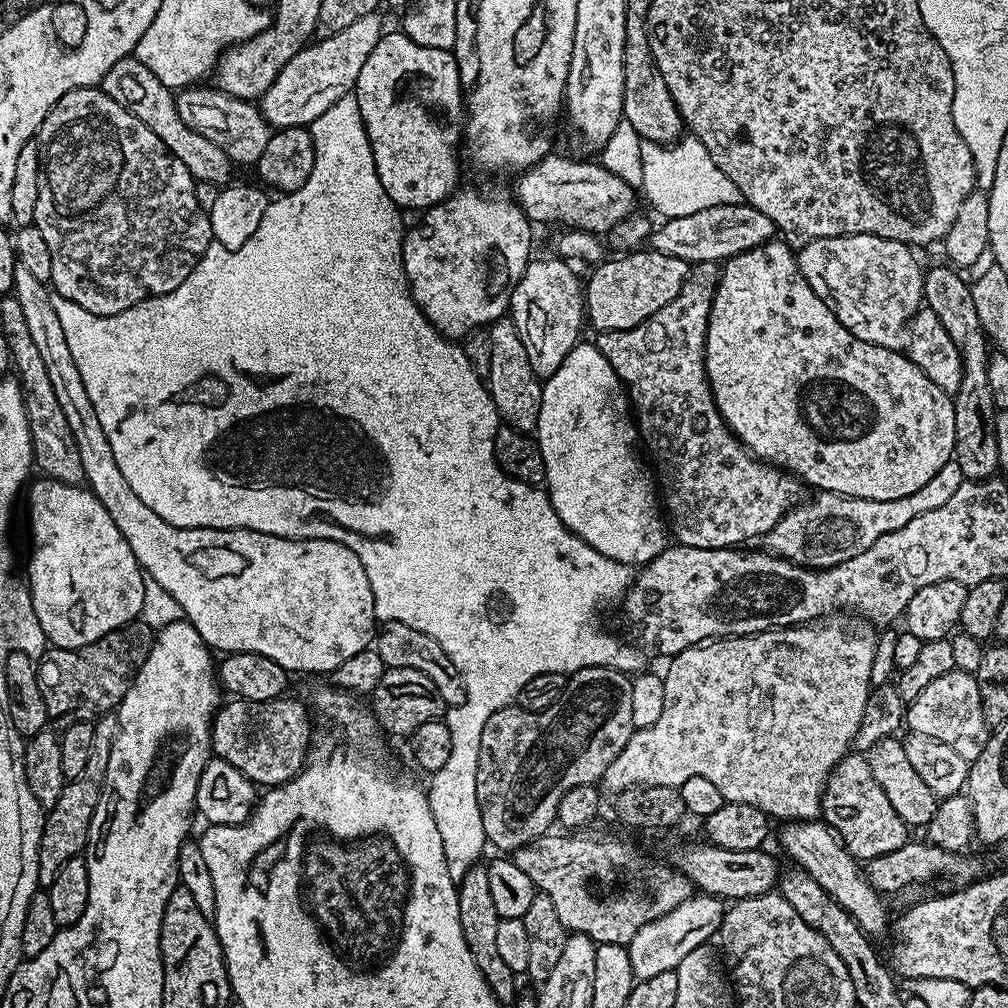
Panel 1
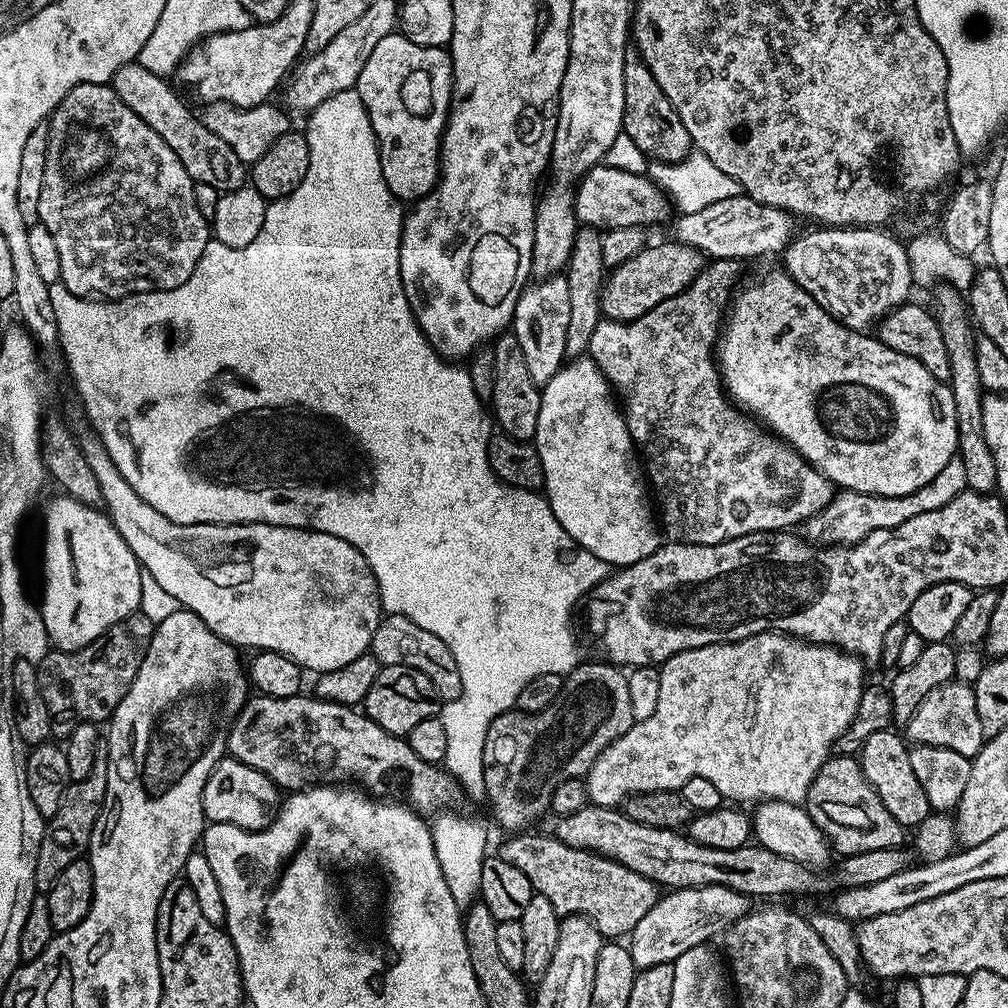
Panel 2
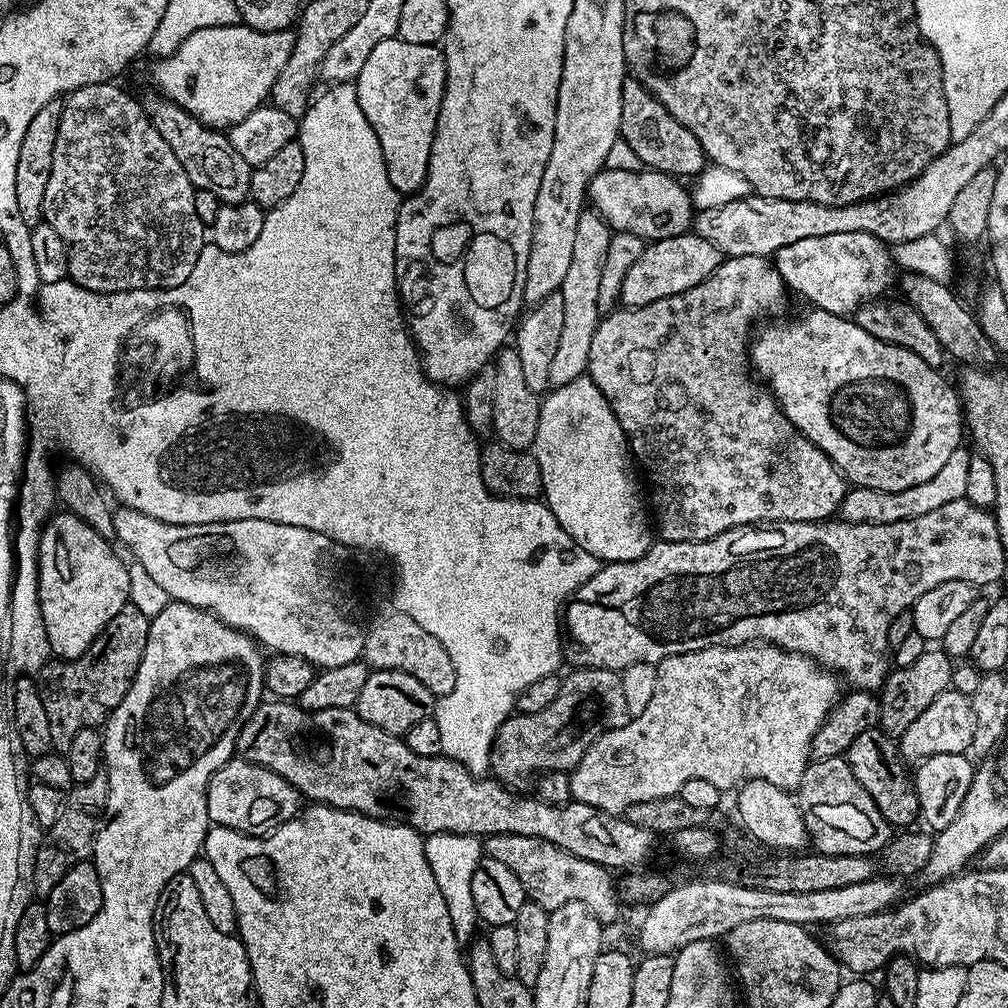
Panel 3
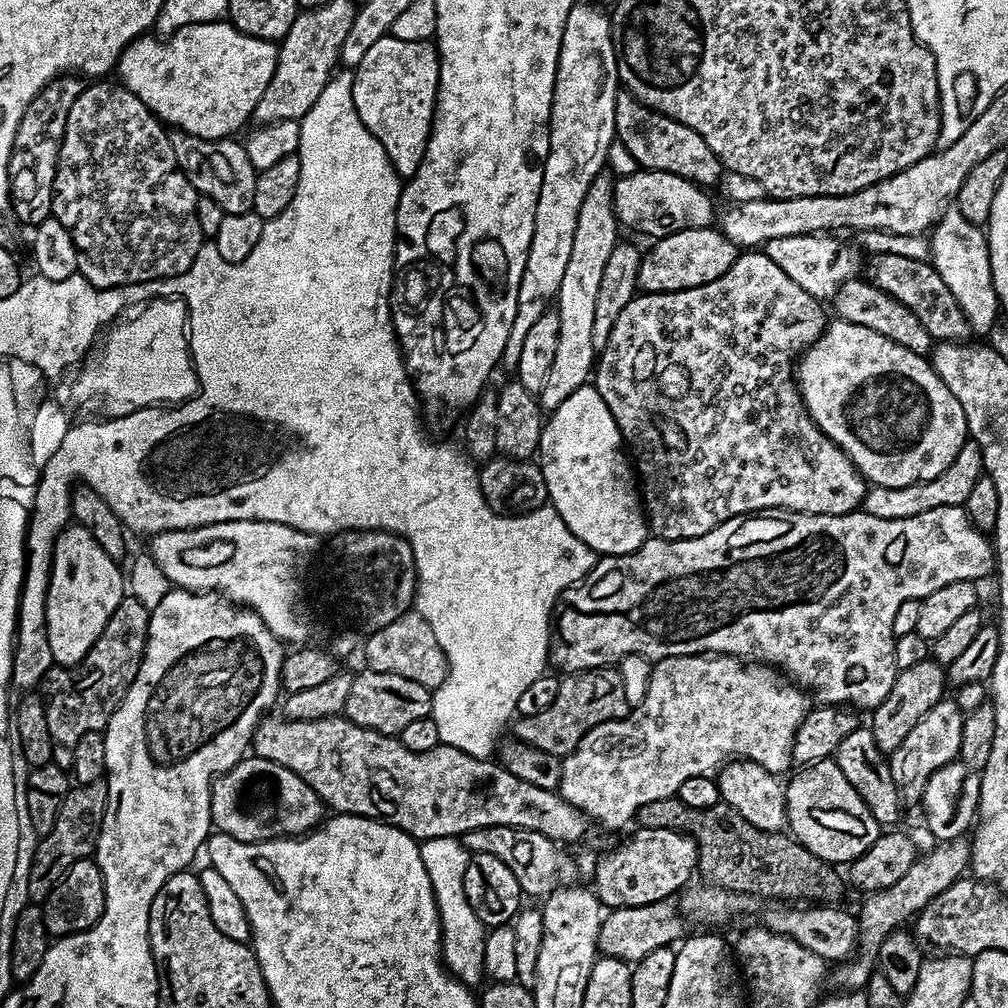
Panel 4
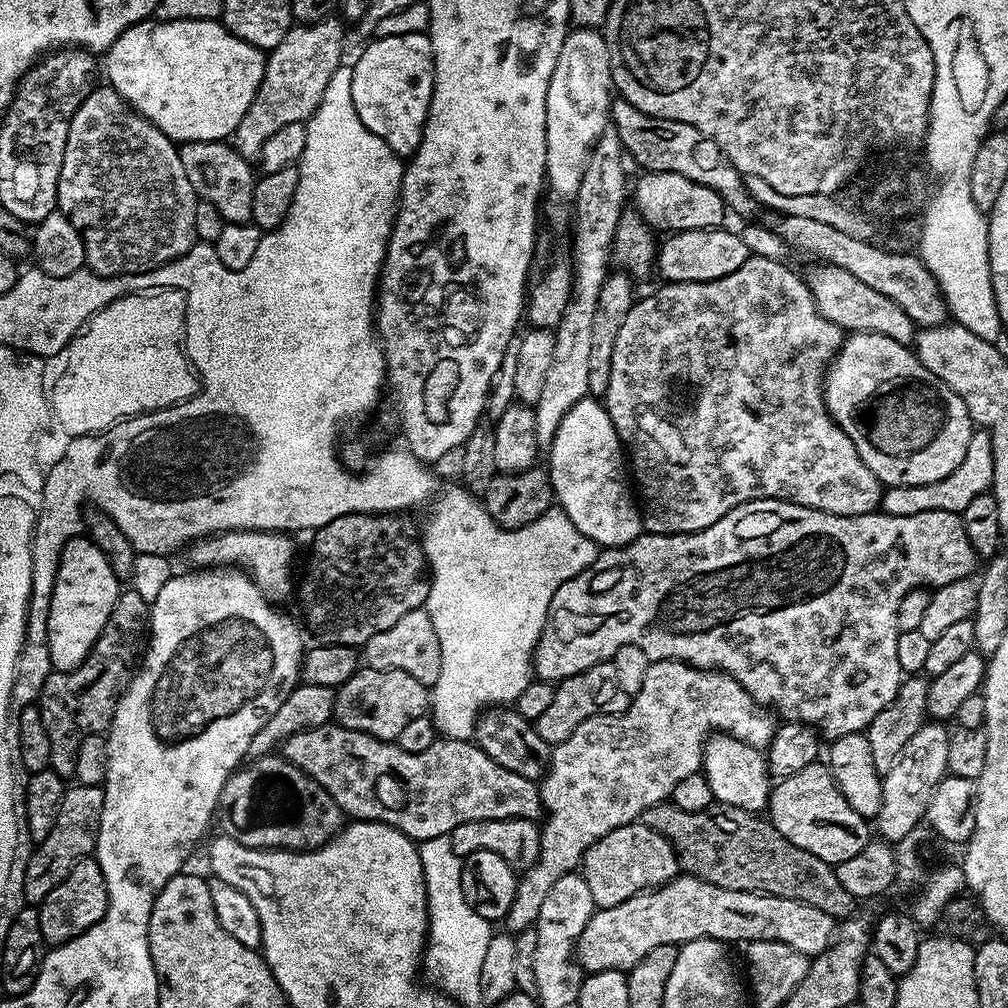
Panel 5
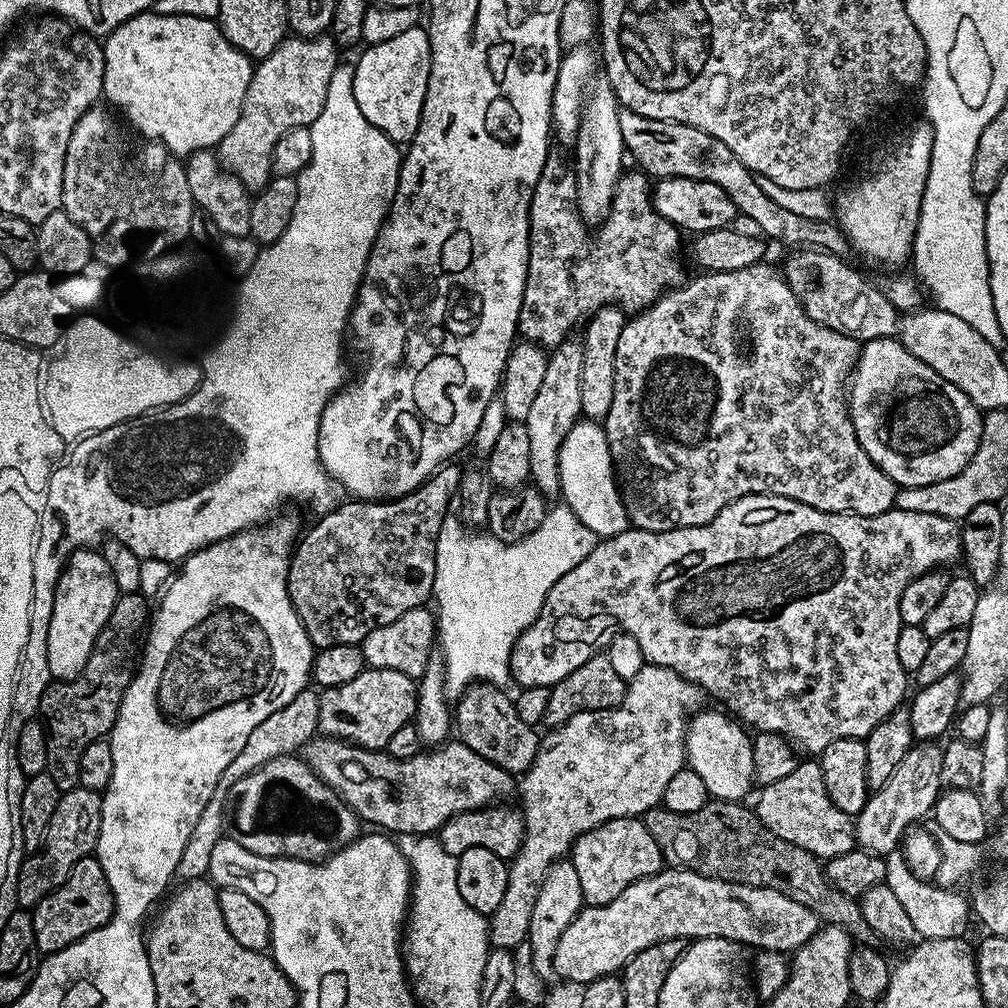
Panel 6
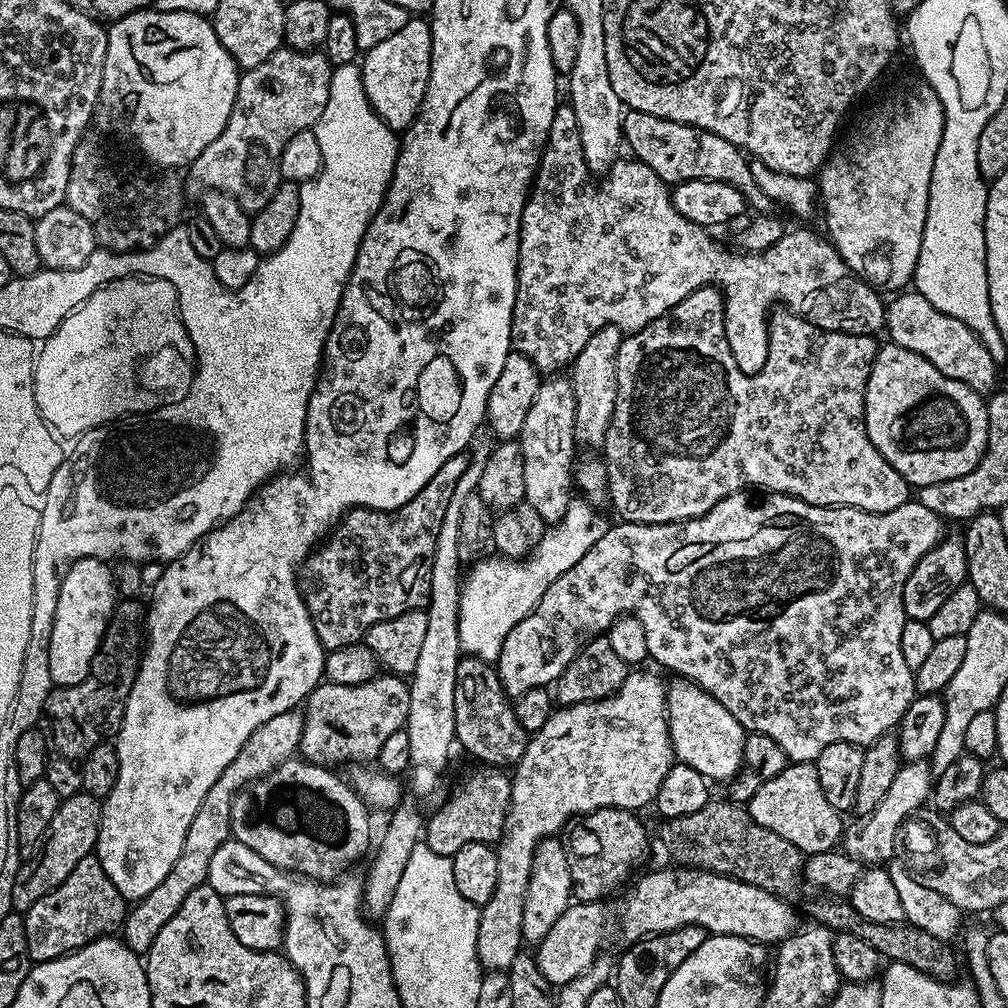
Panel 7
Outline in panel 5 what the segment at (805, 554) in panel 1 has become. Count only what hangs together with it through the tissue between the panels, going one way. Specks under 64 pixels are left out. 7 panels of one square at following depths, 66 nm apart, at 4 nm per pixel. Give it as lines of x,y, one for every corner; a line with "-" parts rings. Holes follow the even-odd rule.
983,430
973,431
970,446
966,446
966,458
958,466
958,470
950,470
946,478
929,484
918,486
888,486
883,489
880,498
880,508
889,516
909,516
910,514
926,514
926,510
946,510
962,514
966,506
978,494
989,491
994,478
994,454
992,453
992,438

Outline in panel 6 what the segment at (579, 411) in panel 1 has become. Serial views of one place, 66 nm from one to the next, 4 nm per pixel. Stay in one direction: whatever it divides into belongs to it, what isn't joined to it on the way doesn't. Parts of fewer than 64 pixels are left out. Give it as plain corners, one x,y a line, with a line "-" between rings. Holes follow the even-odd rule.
581,418
566,434
558,456
560,496
563,503
582,522
590,526
597,538
622,534
630,527
628,511
624,505
616,478
616,464
612,460
608,439
603,427
595,420

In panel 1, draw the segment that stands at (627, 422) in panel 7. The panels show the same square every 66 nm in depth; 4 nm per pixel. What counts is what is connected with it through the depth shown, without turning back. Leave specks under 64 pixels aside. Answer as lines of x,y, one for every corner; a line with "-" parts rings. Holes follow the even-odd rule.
698,262
697,264
691,265
688,270
688,277
686,278
686,282
682,282
682,290
678,290
678,298
674,298
674,302
666,302
666,306
662,306
660,309
658,309
658,311
655,312
653,316
651,316
650,318
646,318
638,326
634,326
630,330
614,330
613,332
601,332
595,337
594,340
596,349
600,351
600,353
606,358
606,362
610,362
610,366
614,366
614,370
618,374
618,378
624,382
624,386
628,394
628,399
630,401
631,407
634,409
634,419
636,422
636,427
638,429
639,439
642,441
643,447
646,449
646,452
646,447
648,447
648,452
650,455
652,455
653,461
651,460
651,463
654,465
655,479
658,481
658,492
659,495
662,497
662,508
663,511
666,513
667,527
670,529
675,543
685,548
735,548
737,546
747,545
744,543
746,543
747,540
754,539
755,536
757,536
757,538
763,538
772,531
772,527
774,527
774,525
777,524
777,522
779,522
779,520
781,520
781,518
784,517
784,515
786,515
791,508
795,508
797,504
801,503
803,496
800,495
802,495
803,492
806,492
805,485
801,483
801,481
797,480
791,472
785,472
784,469
776,467
775,464
770,464
763,460
757,460
756,457
753,456
752,453
749,452
748,449
745,448
739,440
737,440
736,435
730,431
728,425
725,424
724,420
720,417
719,410
716,409
716,403
714,402
712,391
710,390
710,386
708,385
708,376
704,372
704,335
706,334
706,330
708,329
708,318
710,316
712,296
716,293
716,287
718,286
718,282
720,281
720,269
721,265
717,262

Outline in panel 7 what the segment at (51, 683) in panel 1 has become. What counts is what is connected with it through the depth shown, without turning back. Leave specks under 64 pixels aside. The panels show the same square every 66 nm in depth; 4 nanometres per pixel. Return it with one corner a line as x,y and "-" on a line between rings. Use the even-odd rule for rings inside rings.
136,598
117,599
86,678
74,686
53,687
44,703
42,731
46,738
46,766
43,779
48,780
62,798
81,791
82,766
90,750
107,741
124,723
126,702
140,669
142,645
146,640
146,608
140,602

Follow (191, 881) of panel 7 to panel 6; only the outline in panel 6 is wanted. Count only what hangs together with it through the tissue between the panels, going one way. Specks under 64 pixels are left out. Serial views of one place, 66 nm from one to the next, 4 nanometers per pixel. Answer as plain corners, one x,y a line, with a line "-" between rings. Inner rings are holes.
305,690
294,694
282,710
274,710
270,718
265,718
258,726
254,726
254,731
250,733
250,738
246,738
246,746
234,754
234,762
226,766
226,770
220,779
220,787
217,792
206,802
202,814
198,814
198,822
194,822
194,830
190,830
190,842
182,850
182,858
178,858
176,867
176,876
184,880
199,880
208,876
208,867
210,866
210,854
214,854
214,846
222,839
226,832
224,823
224,801
225,794
238,782
238,778
246,778
254,770
266,766
274,758
283,756
297,755
309,742
320,732
318,726
318,706
320,705
320,692
314,690

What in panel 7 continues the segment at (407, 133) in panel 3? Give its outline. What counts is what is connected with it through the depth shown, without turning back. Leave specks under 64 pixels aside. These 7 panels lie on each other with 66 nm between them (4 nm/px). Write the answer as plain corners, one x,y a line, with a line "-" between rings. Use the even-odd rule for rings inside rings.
410,18
398,34
367,49
362,56
364,89
370,106
393,132
403,133
414,122
424,101
432,61
432,25
424,18

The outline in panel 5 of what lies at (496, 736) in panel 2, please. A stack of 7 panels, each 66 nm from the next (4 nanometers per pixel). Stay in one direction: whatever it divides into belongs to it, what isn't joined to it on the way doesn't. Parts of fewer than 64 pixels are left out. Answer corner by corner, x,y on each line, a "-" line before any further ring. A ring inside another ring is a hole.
610,662
595,664
594,666
590,666
590,670
582,670
578,674
574,674
570,678
561,680
556,684
556,693
550,707
543,712
542,718
535,720
534,727
536,733
548,745
555,746
566,742
566,738
570,738
570,734
574,734
574,730
578,730
578,726
582,726
582,722
586,722
586,718
594,718
595,716
619,716
620,713
628,709
629,699
626,690
622,690
616,667

